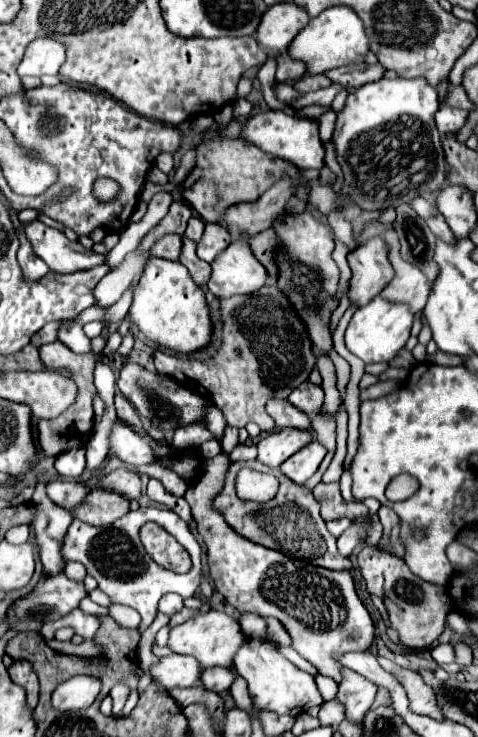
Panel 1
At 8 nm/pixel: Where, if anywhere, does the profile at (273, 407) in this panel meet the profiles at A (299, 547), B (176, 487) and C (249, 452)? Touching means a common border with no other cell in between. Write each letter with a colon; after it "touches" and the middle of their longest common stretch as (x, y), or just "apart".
A: apart
B: apart
C: apart

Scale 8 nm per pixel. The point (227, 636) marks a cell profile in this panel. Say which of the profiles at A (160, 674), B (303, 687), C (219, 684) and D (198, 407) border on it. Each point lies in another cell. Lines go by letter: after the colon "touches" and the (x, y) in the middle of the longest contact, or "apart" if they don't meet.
A: touches (191, 656)
B: touches (236, 651)
C: touches (215, 666)
D: apart

